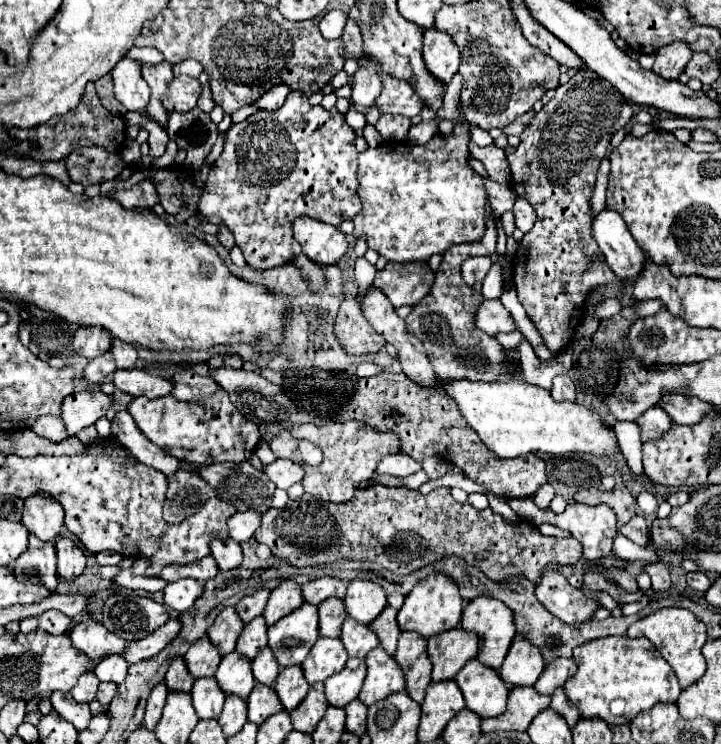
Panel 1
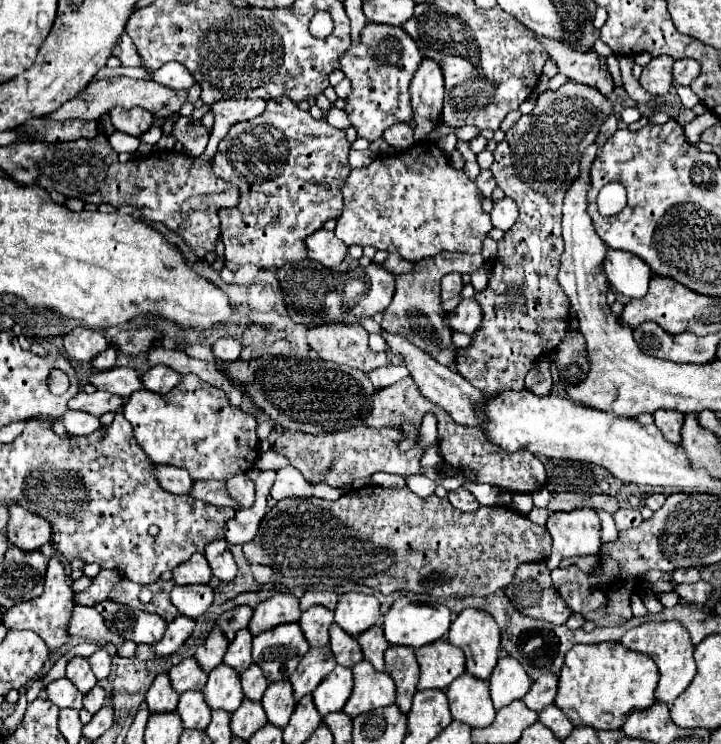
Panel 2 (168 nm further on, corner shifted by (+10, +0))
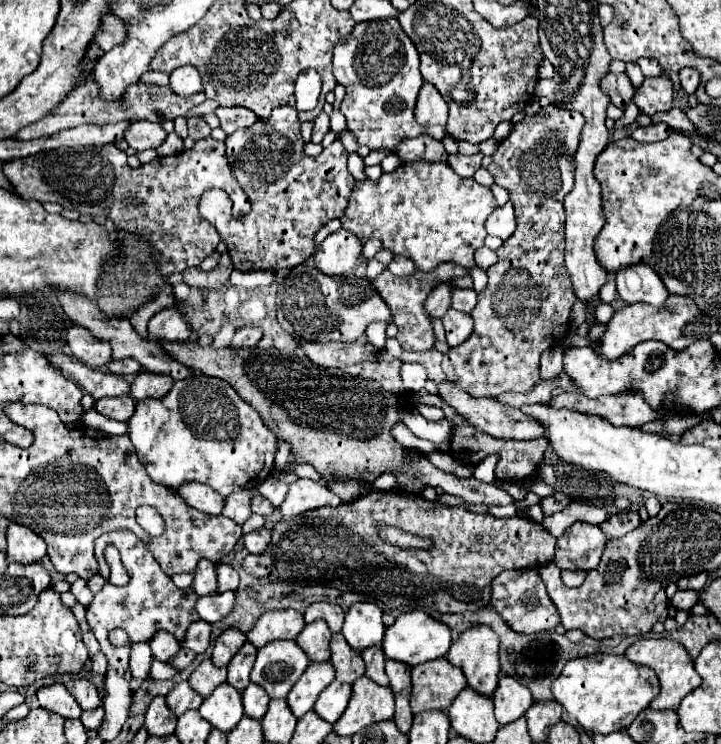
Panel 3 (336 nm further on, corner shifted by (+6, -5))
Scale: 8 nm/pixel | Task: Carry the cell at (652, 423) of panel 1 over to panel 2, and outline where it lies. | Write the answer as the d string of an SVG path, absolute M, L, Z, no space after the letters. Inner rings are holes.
M658 410L652 416L654 416L654 424L662 432L662 436L666 436L666 440L678 444L680 442L680 428L682 428L682 422L684 422L684 414L672 412L672 410Z

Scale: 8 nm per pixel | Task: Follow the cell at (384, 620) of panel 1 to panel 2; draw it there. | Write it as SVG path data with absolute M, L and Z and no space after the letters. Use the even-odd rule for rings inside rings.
M374 624L374 628L368 628L366 632L362 632L358 636L358 642L360 642L362 650L364 650L364 658L368 662L372 662L372 666L376 670L384 670L384 650L390 644L386 644L382 626L380 624Z

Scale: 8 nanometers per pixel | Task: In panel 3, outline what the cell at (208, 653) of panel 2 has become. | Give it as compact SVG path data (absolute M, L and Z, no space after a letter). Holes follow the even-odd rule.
M210 659L202 661L202 663L196 667L196 671L190 675L190 679L188 679L190 687L192 687L202 699L206 699L206 697L208 697L218 685L222 685L224 681L226 681L226 669L214 667Z

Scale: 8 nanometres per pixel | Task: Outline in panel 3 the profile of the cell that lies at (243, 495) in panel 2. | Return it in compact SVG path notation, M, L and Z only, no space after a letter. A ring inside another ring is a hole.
M256 495L252 499L252 513L258 513L262 517L272 517L274 511L276 511L276 507L268 499L264 499L262 495Z

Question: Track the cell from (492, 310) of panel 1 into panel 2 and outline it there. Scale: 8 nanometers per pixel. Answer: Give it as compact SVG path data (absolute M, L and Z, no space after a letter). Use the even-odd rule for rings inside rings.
M466 298L454 312L448 314L448 320L454 332L474 334L482 324L482 308L474 298Z

